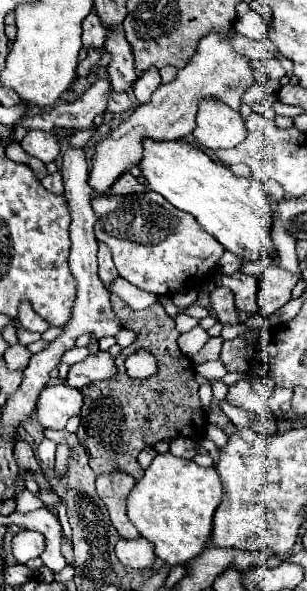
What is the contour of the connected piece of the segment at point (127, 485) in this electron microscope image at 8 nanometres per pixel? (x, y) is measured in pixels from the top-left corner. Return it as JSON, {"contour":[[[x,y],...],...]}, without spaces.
{"contour":[[[116,473],[116,475],[100,475],[96,479],[96,491],[104,501],[112,525],[116,527],[122,539],[136,539],[140,537],[138,529],[126,517],[126,499],[128,493],[134,489],[136,481],[130,475]]]}

